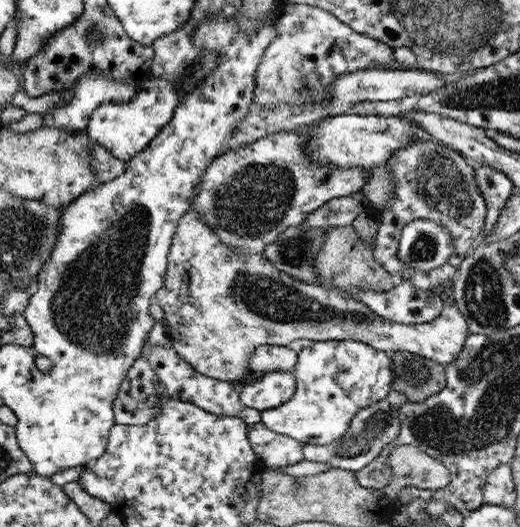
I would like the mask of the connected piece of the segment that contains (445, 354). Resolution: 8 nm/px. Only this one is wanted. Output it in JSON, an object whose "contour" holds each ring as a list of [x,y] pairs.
{"contour":[[[188,211],[179,221],[179,225],[176,227],[176,233],[173,234],[172,237],[172,243],[171,243],[171,249],[168,251],[168,259],[167,259],[167,277],[163,285],[161,286],[160,290],[156,291],[156,294],[154,295],[154,303],[159,305],[159,307],[163,311],[163,317],[162,319],[166,324],[168,324],[168,331],[170,333],[171,342],[169,343],[171,347],[175,348],[177,351],[177,354],[180,355],[181,359],[188,361],[189,365],[191,365],[197,372],[200,372],[201,375],[207,375],[211,379],[219,379],[221,381],[230,382],[232,384],[235,384],[238,379],[242,378],[242,375],[248,371],[248,365],[247,362],[249,362],[249,356],[251,356],[252,351],[256,349],[259,345],[275,345],[275,346],[295,346],[299,343],[302,343],[306,341],[307,339],[311,340],[312,342],[320,342],[320,341],[327,341],[327,340],[344,340],[344,339],[350,339],[350,340],[357,340],[361,343],[369,344],[369,347],[372,347],[373,349],[384,351],[388,353],[392,352],[399,352],[399,351],[407,351],[409,353],[412,353],[412,355],[415,356],[421,356],[424,359],[433,361],[435,364],[439,364],[441,366],[448,365],[449,363],[453,362],[457,356],[459,356],[459,352],[461,351],[461,348],[463,347],[465,338],[470,334],[467,331],[467,326],[465,323],[465,320],[463,319],[463,316],[459,313],[459,310],[455,307],[455,305],[450,300],[450,297],[444,297],[441,294],[441,298],[443,298],[444,306],[442,307],[441,313],[431,321],[425,322],[425,323],[414,323],[414,324],[406,324],[406,323],[395,323],[389,320],[384,320],[383,318],[379,317],[373,310],[369,309],[366,305],[363,305],[361,302],[358,302],[357,300],[354,300],[353,298],[344,298],[343,296],[339,295],[339,291],[335,289],[327,289],[325,287],[321,287],[321,285],[317,284],[306,284],[302,281],[299,281],[298,279],[295,279],[294,277],[291,277],[290,275],[287,275],[286,273],[283,273],[282,271],[279,271],[276,267],[272,266],[272,263],[267,261],[262,254],[240,254],[237,250],[231,250],[230,247],[227,247],[226,245],[223,245],[223,243],[220,242],[220,239],[215,235],[213,230],[209,230],[209,227],[201,221],[200,216],[197,215],[195,211]]]}

